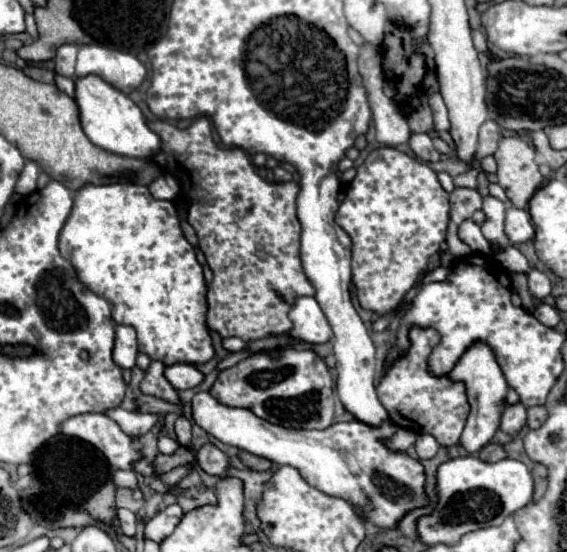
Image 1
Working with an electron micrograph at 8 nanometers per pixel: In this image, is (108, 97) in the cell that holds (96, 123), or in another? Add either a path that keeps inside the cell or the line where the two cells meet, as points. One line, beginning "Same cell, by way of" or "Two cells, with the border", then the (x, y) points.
Same cell, by way of (103, 110)

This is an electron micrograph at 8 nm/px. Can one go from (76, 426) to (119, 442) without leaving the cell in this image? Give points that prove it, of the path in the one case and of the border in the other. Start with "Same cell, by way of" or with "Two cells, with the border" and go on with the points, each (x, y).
Same cell, by way of (88, 425), (96, 418), (120, 439)

